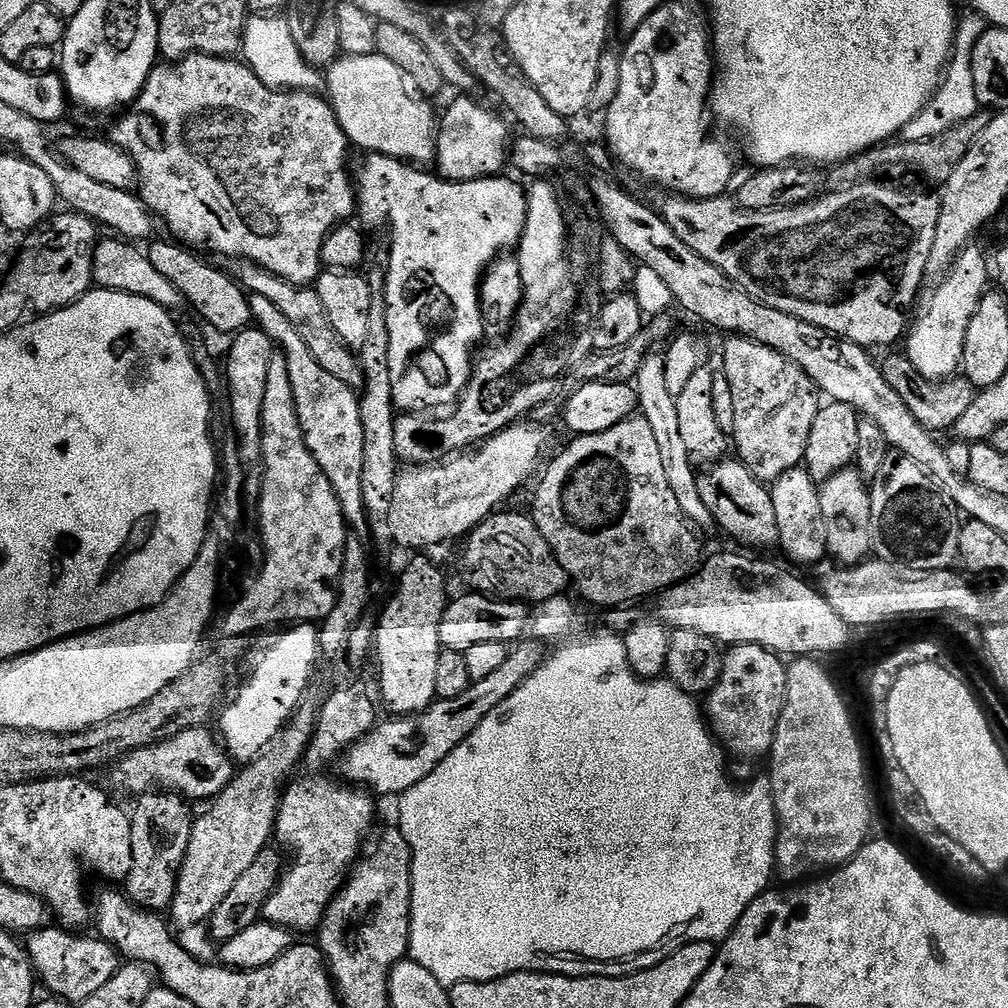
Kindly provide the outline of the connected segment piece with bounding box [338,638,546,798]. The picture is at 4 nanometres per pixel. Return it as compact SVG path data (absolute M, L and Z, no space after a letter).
M521 639L509 651L506 662L502 662L502 666L498 666L498 670L486 674L486 678L472 681L466 694L458 694L458 698L449 700L436 700L426 710L415 712L409 716L392 716L387 718L388 720L381 719L375 728L371 728L360 741L344 753L338 764L341 774L345 776L341 777L349 785L363 786L365 789L371 790L377 797L399 798L404 795L406 790L410 790L410 786L418 786L418 782L422 782L422 778L426 778L426 774L434 774L434 770L438 770L438 762L442 762L442 758L446 758L446 754L450 754L450 750L454 750L454 746L466 742L466 738L470 738L470 734L474 734L474 730L478 730L478 722L482 722L482 718L486 718L486 714L490 714L490 710L494 710L494 706L502 706L502 702L506 702L506 698L510 698L510 694L514 694L514 690L518 690L518 686L522 686L522 682L526 682L526 678L530 678L530 674L534 674L534 670L544 663L546 659L545 645L539 639L528 639Z

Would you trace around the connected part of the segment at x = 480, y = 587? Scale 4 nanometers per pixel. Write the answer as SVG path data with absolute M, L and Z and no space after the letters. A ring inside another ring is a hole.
M504 511L487 516L463 541L467 587L481 594L519 600L532 606L557 599L563 593L560 591L570 584L566 570L550 550L546 538L542 538L531 515Z

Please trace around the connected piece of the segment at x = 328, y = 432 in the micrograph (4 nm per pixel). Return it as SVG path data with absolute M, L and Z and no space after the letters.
M254 292L249 295L248 302L255 327L261 328L272 339L273 345L284 353L286 374L290 378L290 390L304 441L338 498L345 525L355 535L367 537L370 529L362 502L362 461L366 442L362 438L362 410L357 389L346 386L346 382L334 378L334 374L329 374L318 363L318 358L310 354L310 346L306 346L306 338L294 330L290 318L286 318L270 298L262 298L262 294Z

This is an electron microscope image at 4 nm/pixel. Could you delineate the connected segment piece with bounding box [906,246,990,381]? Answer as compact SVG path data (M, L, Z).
M968 246L954 260L946 275L939 281L941 283L928 296L924 305L919 305L920 313L915 313L914 323L907 333L908 349L906 355L908 360L927 380L947 380L957 375L964 359L964 343L966 342L966 326L970 326L970 318L974 318L974 310L978 310L978 302L983 298L985 292L989 291L988 272L990 276L990 260L984 257L984 252L975 246Z

